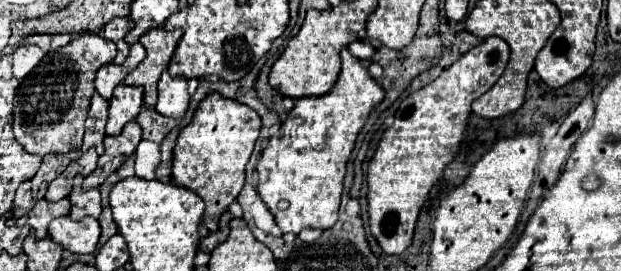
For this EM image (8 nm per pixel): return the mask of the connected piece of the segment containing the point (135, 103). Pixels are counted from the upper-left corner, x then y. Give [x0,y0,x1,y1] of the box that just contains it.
[106,84,144,136]

